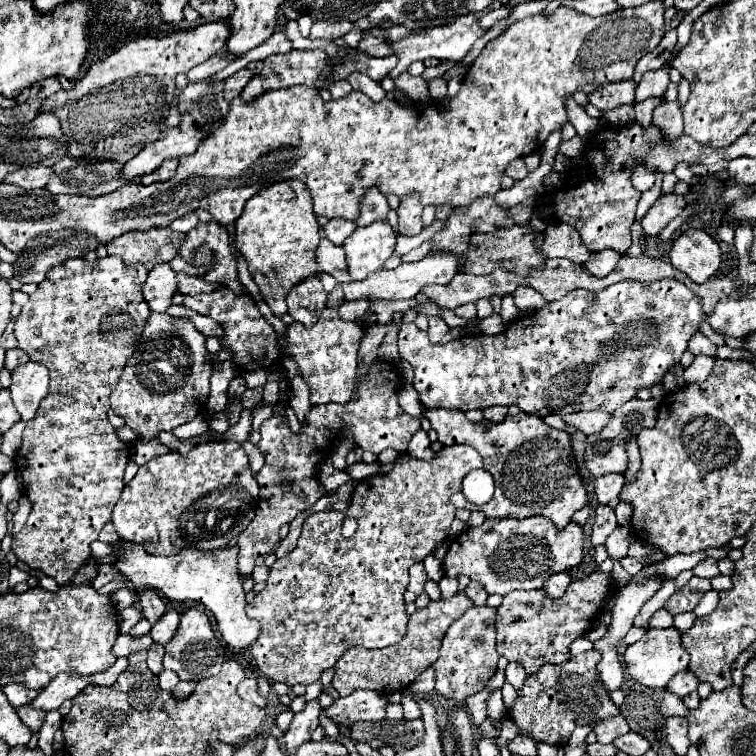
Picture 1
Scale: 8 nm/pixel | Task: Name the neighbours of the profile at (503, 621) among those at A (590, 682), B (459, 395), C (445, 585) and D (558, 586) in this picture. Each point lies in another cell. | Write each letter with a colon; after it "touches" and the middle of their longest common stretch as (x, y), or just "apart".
A: touches (551, 663)
B: apart
C: apart
D: touches (555, 598)

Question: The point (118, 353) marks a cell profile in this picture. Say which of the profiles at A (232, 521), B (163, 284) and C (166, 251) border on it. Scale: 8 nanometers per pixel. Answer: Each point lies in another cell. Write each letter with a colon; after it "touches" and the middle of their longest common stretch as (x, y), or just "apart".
A: touches (112, 511)
B: touches (144, 295)
C: touches (129, 264)

